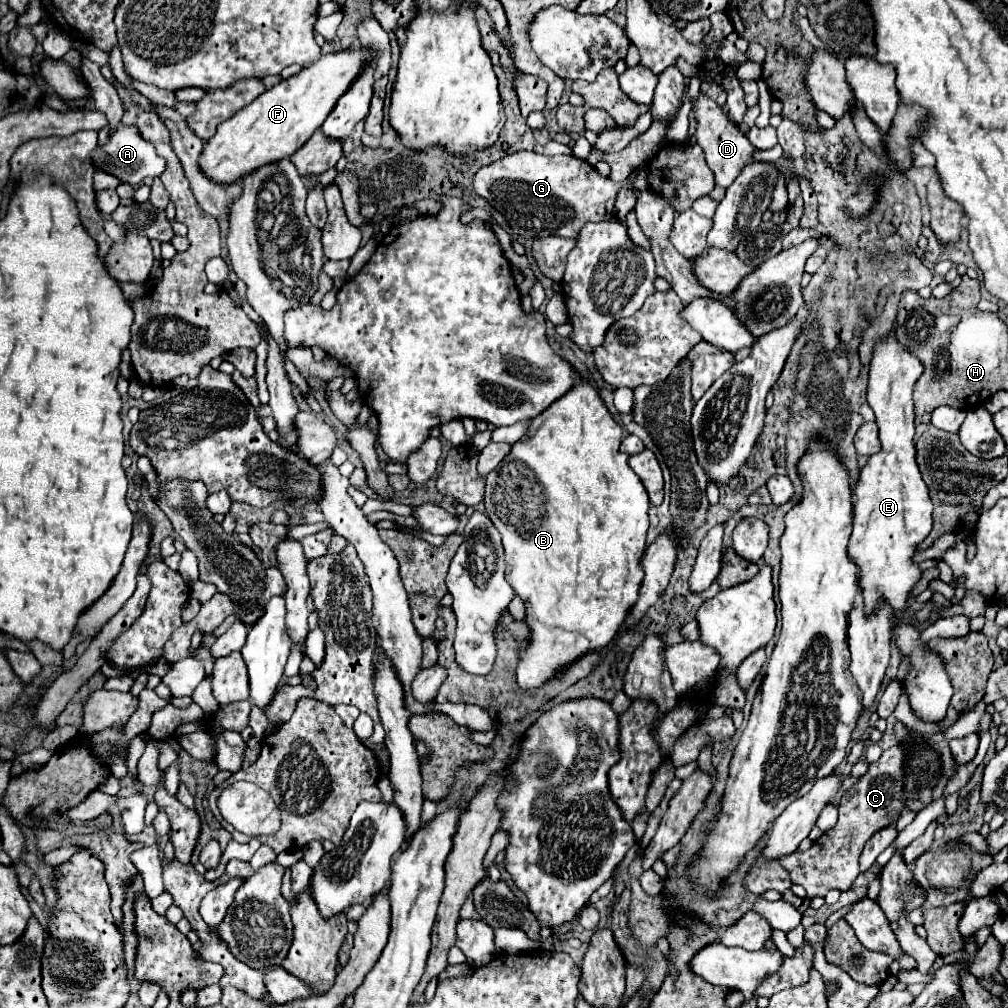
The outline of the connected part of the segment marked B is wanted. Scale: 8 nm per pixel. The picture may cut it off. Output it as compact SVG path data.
M581 379L577 385L571 387L569 393L559 397L543 413L539 413L537 417L533 417L529 421L527 433L517 443L513 443L511 451L505 455L505 459L499 463L499 467L487 475L487 489L485 489L485 499L483 499L485 513L489 515L489 519L493 521L493 525L497 527L497 531L503 537L505 561L507 561L505 577L511 583L511 587L515 589L515 593L519 593L519 597L525 601L527 623L531 627L529 649L525 649L521 653L521 663L517 667L517 683L523 689L543 685L557 669L561 669L561 665L575 661L589 649L599 649L599 647L607 645L615 637L619 625L623 623L627 609L631 609L631 605L637 601L637 591L639 591L639 583L643 577L639 559L645 551L645 537L647 537L647 529L649 529L649 515L647 515L649 497L645 493L643 483L639 481L639 477L633 473L633 469L627 463L629 455L621 453L619 445L621 445L621 427L613 421L607 405L599 393L599 387L595 387L589 379Z

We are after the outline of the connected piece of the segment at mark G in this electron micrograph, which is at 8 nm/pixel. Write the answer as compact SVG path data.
M535 151L509 153L493 165L481 167L473 177L473 189L487 199L509 223L515 235L523 239L559 235L577 237L587 221L613 219L617 191L629 181L615 185L597 173L593 165L573 155L539 155Z

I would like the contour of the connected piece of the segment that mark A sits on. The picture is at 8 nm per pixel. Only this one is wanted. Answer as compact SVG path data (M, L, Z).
M119 125L115 131L111 131L111 141L105 147L97 147L93 151L93 163L97 169L103 169L129 185L139 185L145 179L159 177L165 169L165 159L155 153L153 145L149 145L149 141L145 141L135 127L127 125Z

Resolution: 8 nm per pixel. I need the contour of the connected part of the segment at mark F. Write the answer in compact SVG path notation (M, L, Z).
M369 49L331 53L305 67L299 75L293 75L277 83L273 89L261 93L261 97L217 127L215 135L205 143L205 149L199 157L201 171L213 183L233 185L255 169L287 159L301 149L301 145L305 145L315 129L323 125L341 93L349 89L367 61L371 61Z

